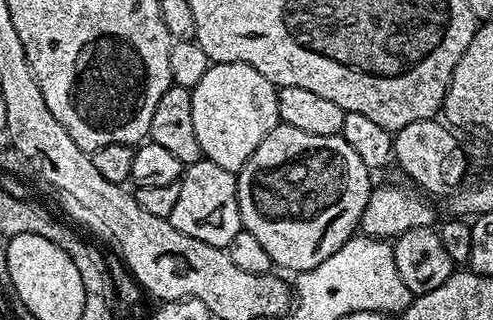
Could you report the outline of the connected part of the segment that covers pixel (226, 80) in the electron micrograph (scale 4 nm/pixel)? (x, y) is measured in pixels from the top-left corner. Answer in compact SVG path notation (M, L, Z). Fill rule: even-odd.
M211 63L190 97L192 126L196 126L203 157L216 162L216 166L224 166L229 172L245 169L248 158L280 123L278 88L251 64Z

